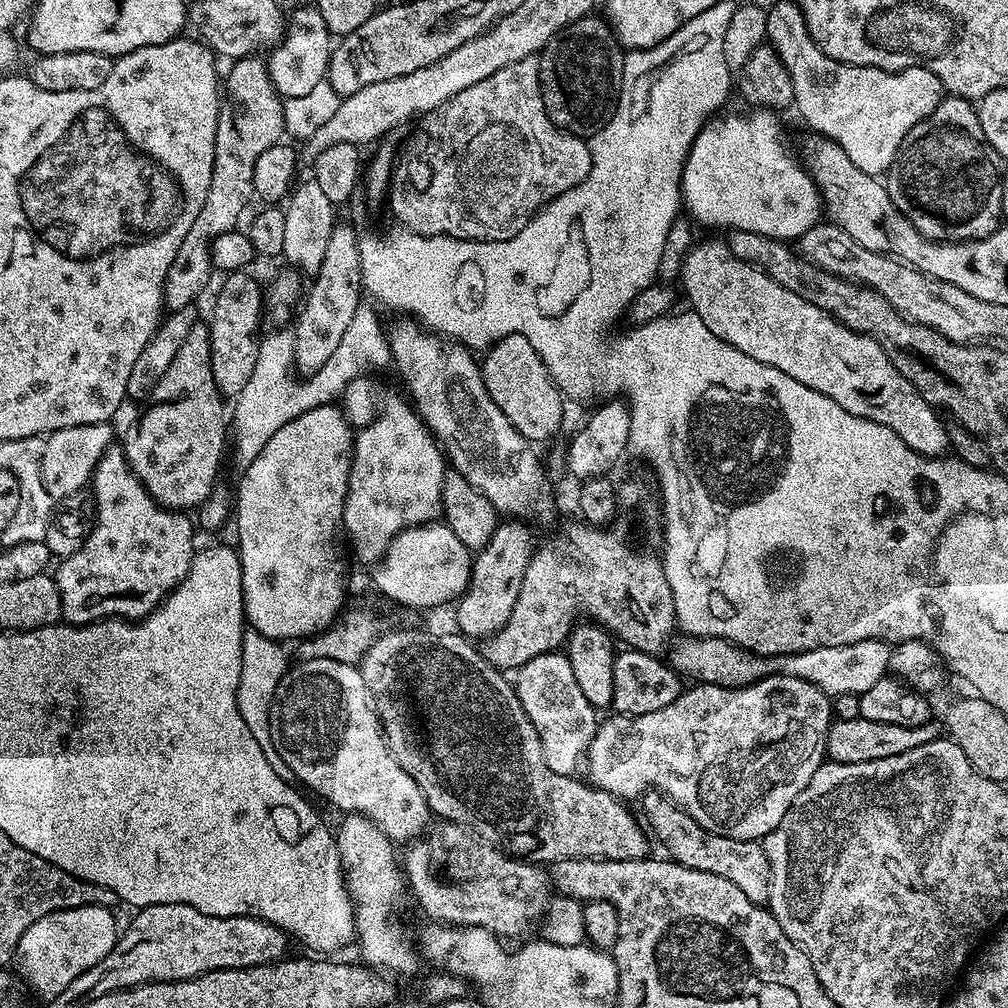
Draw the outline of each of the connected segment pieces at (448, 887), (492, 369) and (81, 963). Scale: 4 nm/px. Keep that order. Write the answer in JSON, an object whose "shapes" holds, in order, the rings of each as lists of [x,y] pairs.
{"shapes":[[[[443,824],[436,832],[413,841],[408,846],[405,862],[404,859],[402,862],[407,885],[410,884],[429,919],[450,926],[482,928],[501,938],[509,938],[522,935],[534,920],[543,917],[552,896],[552,884],[549,875],[538,869],[541,867],[509,856],[465,825]]],[[[522,334],[499,337],[487,349],[488,357],[482,360],[484,381],[490,398],[506,414],[506,418],[529,442],[548,440],[560,432],[564,424],[565,397],[552,380],[538,350],[522,338]]],[[[86,906],[85,908],[67,908],[61,912],[51,912],[22,934],[16,947],[15,963],[20,963],[20,972],[29,986],[41,996],[44,1002],[53,1000],[78,974],[90,970],[116,945],[118,927],[113,913],[107,908]]]]}

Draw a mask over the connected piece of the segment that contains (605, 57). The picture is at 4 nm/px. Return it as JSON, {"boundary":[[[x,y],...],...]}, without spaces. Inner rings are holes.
{"boundary":[[[588,14],[584,16],[584,36],[580,36],[580,24],[572,22],[558,33],[559,39],[545,45],[540,57],[540,89],[544,95],[544,109],[556,127],[573,136],[588,138],[597,131],[598,126],[607,122],[610,113],[616,109],[616,100],[620,96],[620,79],[624,73],[625,53],[608,27],[607,19]],[[596,40],[604,40],[604,48]]]}

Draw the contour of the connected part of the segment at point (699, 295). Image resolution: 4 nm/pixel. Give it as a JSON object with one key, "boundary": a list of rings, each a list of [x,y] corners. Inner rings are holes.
{"boundary":[[[723,239],[700,240],[694,243],[684,256],[679,279],[684,282],[684,292],[692,303],[689,304],[691,311],[695,312],[698,318],[702,318],[710,334],[742,350],[742,354],[766,366],[774,366],[774,370],[782,370],[782,374],[802,382],[802,386],[826,394],[826,398],[838,402],[842,410],[886,426],[919,456],[943,457],[949,451],[948,432],[936,417],[939,416],[937,409],[928,404],[921,390],[916,389],[900,373],[899,366],[891,360],[892,356],[885,345],[870,334],[846,327],[841,320],[835,320],[829,312],[814,306],[794,290],[775,281],[759,267],[732,256]]]}

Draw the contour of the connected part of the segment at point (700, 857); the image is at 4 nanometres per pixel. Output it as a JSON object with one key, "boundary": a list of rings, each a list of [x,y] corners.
{"boundary":[[[655,790],[645,792],[642,797],[642,803],[644,803],[642,820],[650,829],[651,835],[655,839],[657,836],[664,843],[664,848],[668,851],[665,853],[682,866],[702,870],[706,874],[718,874],[718,878],[726,878],[726,882],[734,882],[734,886],[738,886],[738,890],[742,890],[742,894],[746,894],[750,902],[761,906],[767,905],[771,886],[771,866],[763,843],[760,840],[739,840],[710,832],[710,846],[708,846],[706,842],[708,838],[704,838],[705,834],[702,834],[704,827],[701,824],[698,830],[690,824],[688,828],[682,828],[680,822],[688,822],[686,818],[680,818],[680,816],[662,818],[663,800],[661,793]]]}

